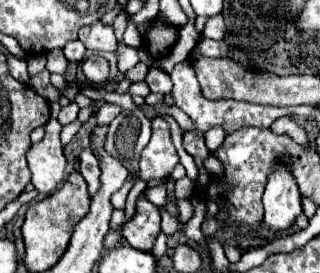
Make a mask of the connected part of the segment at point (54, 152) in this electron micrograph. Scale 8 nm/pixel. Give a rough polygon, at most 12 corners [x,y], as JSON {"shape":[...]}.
{"shape":[[50,118],[46,136],[26,160],[34,188],[50,194],[66,176],[62,124]]}

